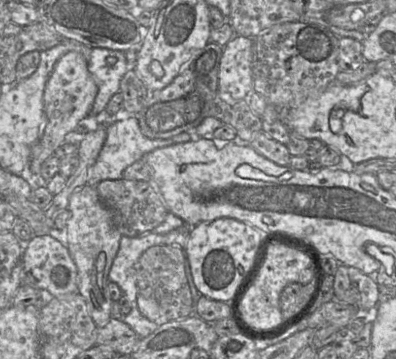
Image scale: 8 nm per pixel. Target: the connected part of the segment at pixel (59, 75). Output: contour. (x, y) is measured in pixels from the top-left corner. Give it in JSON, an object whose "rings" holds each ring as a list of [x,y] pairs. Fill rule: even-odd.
{"rings":[[[68,52],[57,61],[44,89],[46,125],[44,134],[38,140],[42,145],[42,150],[30,162],[32,173],[40,175],[43,162],[53,156],[55,150],[63,143],[65,136],[74,131],[79,122],[89,115],[97,93],[98,87],[88,70],[85,58],[80,53]]]}

